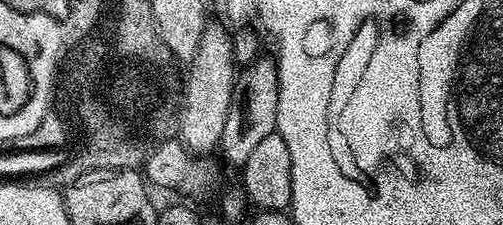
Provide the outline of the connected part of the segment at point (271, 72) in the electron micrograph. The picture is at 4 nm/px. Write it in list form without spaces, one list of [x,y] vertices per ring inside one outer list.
[[[259,56],[250,66],[237,75],[234,100],[230,103],[228,120],[224,124],[224,136],[220,155],[228,165],[240,168],[248,155],[257,148],[264,136],[275,133],[276,104],[278,103],[278,64],[273,57]]]

